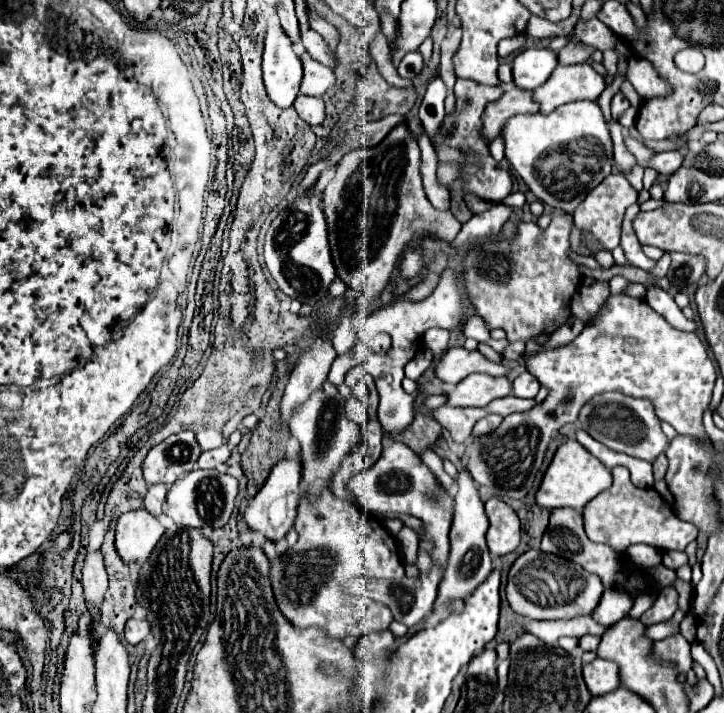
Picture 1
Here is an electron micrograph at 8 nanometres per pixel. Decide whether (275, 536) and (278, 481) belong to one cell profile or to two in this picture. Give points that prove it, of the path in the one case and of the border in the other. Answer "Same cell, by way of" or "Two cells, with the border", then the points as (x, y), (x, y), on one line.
Same cell, by way of (265, 524), (265, 509)

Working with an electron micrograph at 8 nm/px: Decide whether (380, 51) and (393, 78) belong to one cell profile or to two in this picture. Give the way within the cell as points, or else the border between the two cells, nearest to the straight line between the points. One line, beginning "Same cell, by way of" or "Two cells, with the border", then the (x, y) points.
Same cell, by way of (387, 66)

